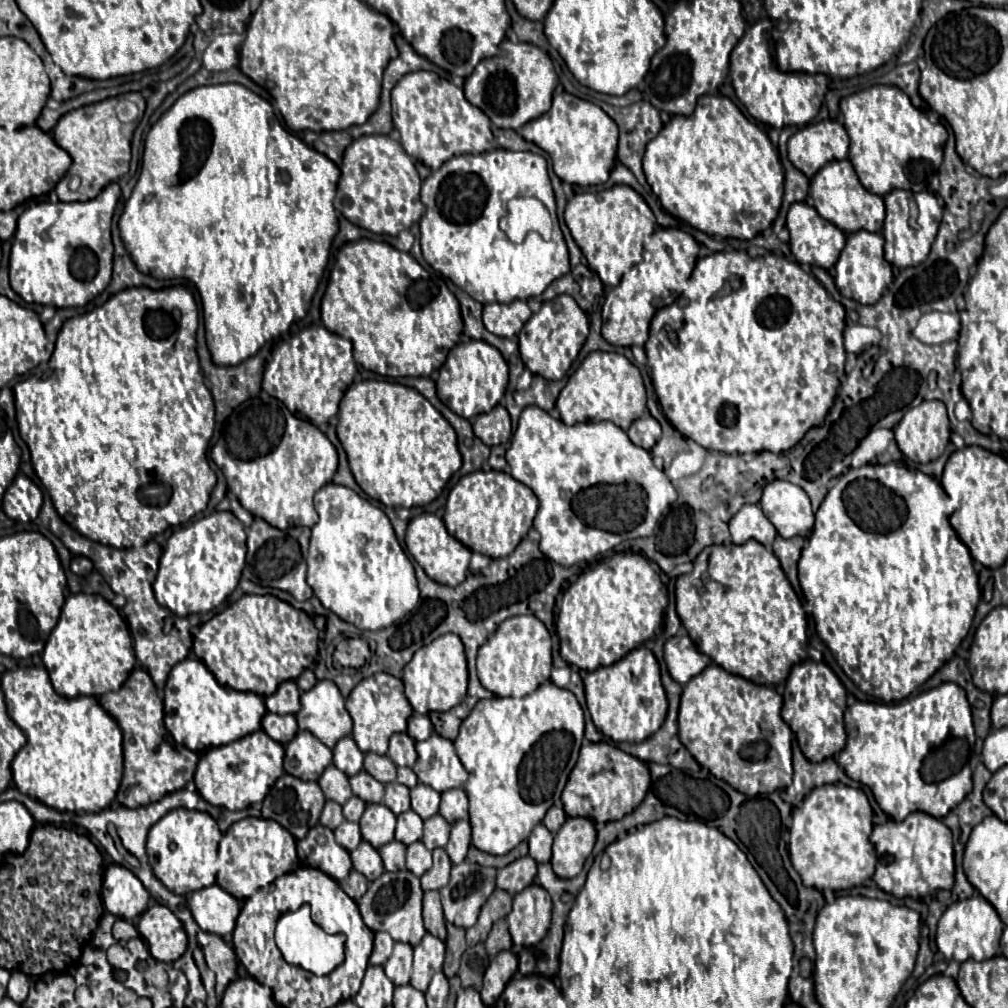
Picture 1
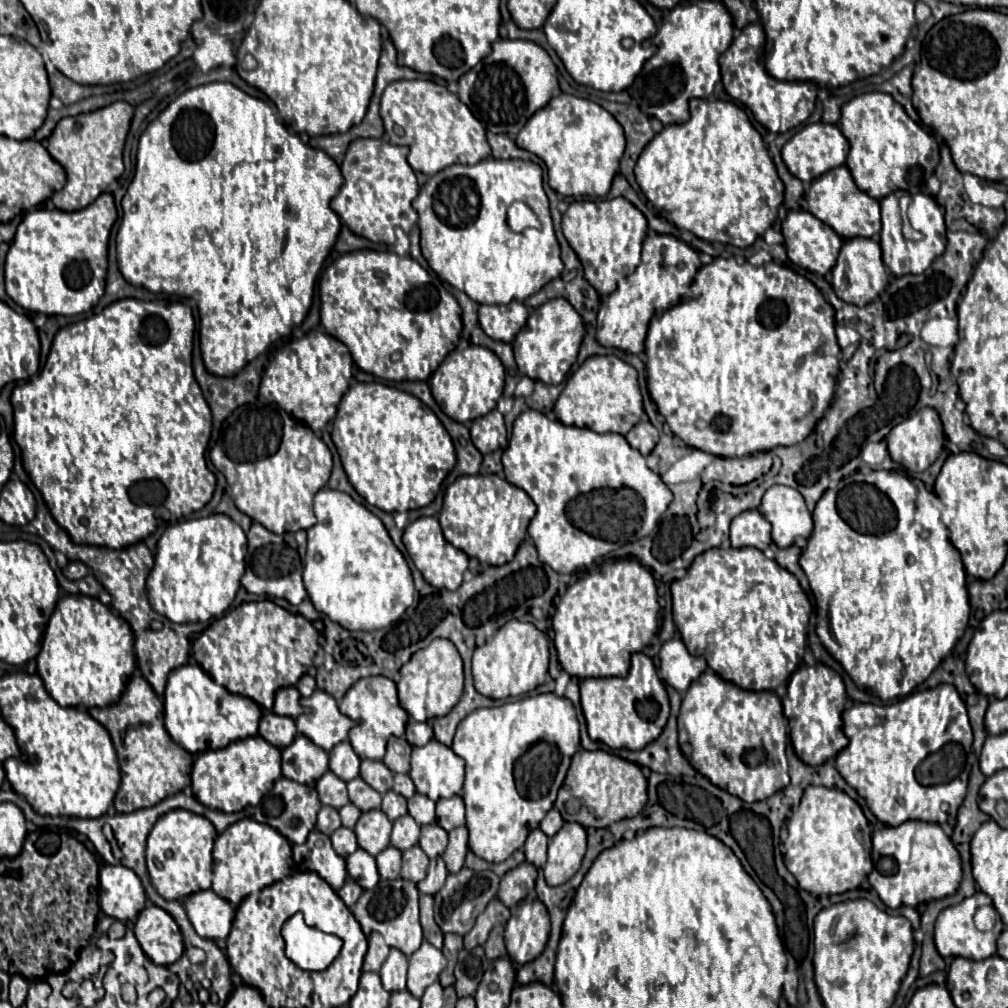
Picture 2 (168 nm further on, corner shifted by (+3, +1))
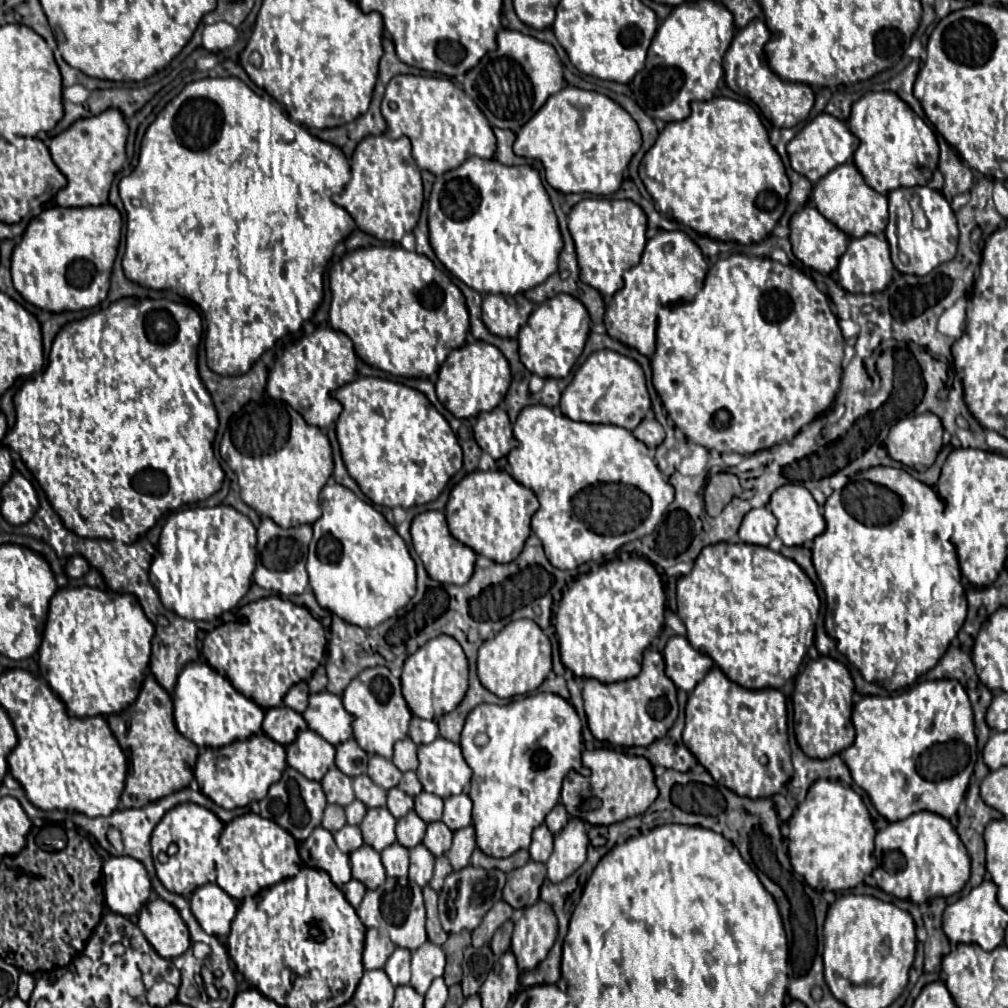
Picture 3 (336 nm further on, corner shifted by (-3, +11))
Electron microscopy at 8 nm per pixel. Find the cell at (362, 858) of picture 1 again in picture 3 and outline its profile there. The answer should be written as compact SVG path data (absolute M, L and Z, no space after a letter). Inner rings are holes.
M362 845L354 853L350 853L350 867L352 867L352 879L364 883L366 889L378 889L386 879L380 853L370 849L368 845Z

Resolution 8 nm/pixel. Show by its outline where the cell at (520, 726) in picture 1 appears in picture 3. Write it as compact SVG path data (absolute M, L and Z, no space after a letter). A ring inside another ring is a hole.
M538 693L524 699L516 699L508 705L478 705L466 719L462 731L462 753L466 763L472 767L472 787L470 799L474 803L472 809L472 825L474 825L478 847L496 859L506 859L518 849L528 849L532 831L544 823L546 813L558 803L560 787L570 769L580 769L580 753L584 747L580 733L580 719L574 707L554 695L554 693ZM480 734L480 741L488 741L484 747L476 747L475 738Z

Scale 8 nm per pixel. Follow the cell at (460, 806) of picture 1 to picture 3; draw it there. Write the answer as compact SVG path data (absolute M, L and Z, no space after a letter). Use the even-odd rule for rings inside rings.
M466 793L452 795L444 799L444 823L448 825L450 831L458 831L468 827L470 821L470 811L472 811L472 801Z

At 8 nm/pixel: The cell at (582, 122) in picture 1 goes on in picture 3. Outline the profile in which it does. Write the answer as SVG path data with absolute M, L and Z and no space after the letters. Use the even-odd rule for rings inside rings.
M564 87L520 129L514 153L540 161L548 185L558 193L592 193L608 197L620 189L624 171L640 147L640 129L630 113L618 103L596 91Z

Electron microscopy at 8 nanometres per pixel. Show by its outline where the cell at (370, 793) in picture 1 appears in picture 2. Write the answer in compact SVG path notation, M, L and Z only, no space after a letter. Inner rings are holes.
M356 777L356 779L348 781L348 795L350 795L350 801L360 811L378 809L380 807L380 799L382 799L382 795L376 789L372 789L362 777Z

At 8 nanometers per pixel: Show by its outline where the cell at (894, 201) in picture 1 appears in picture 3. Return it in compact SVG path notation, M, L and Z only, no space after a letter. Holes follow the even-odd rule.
M898 187L898 189L888 193L890 221L888 221L888 227L886 227L884 233L886 233L886 241L890 245L894 267L900 273L922 277L922 275L930 273L932 269L936 269L940 263L952 261L956 257L958 227L956 227L956 221L954 221L954 223L942 223L942 225L938 223L938 231L936 229L926 229L928 220L920 205L920 197L914 195L914 193L916 193L916 189L906 187Z

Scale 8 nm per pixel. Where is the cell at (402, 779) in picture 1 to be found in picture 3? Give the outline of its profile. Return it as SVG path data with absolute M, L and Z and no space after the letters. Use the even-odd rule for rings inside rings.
M408 771L408 773L404 773L398 789L402 789L402 791L404 791L406 795L410 795L410 797L416 797L416 795L422 791L422 785L420 785L416 773L414 773L414 771Z

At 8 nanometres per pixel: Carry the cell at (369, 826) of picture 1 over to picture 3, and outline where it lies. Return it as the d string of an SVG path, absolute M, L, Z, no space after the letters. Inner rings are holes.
M378 807L378 809L368 809L364 821L360 823L360 831L362 831L362 839L366 845L370 845L374 851L382 851L388 845L396 843L396 819L392 817L392 813L386 807Z

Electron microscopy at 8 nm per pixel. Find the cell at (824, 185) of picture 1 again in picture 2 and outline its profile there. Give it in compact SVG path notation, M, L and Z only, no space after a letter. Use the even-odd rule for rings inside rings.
M846 165L834 167L814 179L806 193L806 201L808 211L822 223L830 225L842 239L852 239L856 235L874 237L880 233L880 203L856 187Z

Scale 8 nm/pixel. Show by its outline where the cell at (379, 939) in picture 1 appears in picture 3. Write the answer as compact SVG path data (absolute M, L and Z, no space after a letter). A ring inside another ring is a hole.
M368 929L364 939L364 953L362 953L364 969L382 969L394 949L396 945L390 941L390 937L386 937L386 933L378 929Z

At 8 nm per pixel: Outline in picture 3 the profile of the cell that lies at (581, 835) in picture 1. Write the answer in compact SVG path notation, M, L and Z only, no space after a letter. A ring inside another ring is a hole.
M570 819L568 825L554 835L554 853L546 863L548 879L552 883L568 879L586 861L586 849L588 837L584 831L584 823L578 819Z

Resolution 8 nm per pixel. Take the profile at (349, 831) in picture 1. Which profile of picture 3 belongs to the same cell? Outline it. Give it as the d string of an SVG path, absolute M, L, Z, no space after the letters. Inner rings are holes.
M346 825L346 827L342 827L340 831L336 831L336 833L334 833L334 841L336 841L338 849L340 849L342 853L348 853L348 855L350 855L352 851L356 851L358 847L364 845L362 833L360 833L360 829L358 829L356 825Z

